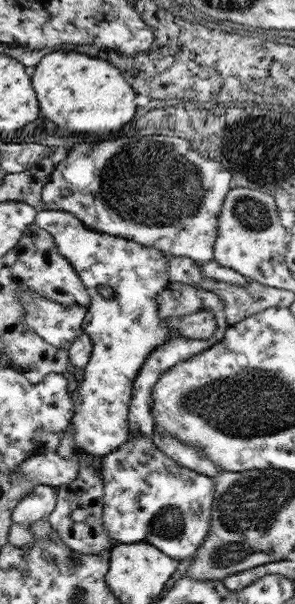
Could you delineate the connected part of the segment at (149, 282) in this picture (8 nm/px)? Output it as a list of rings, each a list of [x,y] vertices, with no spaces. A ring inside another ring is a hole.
[[[38,210],[33,224],[52,236],[57,252],[73,265],[90,296],[89,307],[81,327],[92,341],[92,352],[79,373],[80,387],[77,388],[79,397],[74,403],[73,416],[70,421],[75,445],[88,456],[102,456],[117,450],[122,443],[128,440],[130,432],[128,408],[129,400],[132,398],[133,380],[137,378],[137,372],[144,366],[150,352],[162,345],[170,334],[181,334],[181,336],[198,340],[210,338],[217,328],[217,323],[213,319],[213,312],[206,309],[184,317],[162,319],[158,316],[157,296],[170,285],[167,272],[170,255],[167,256],[154,248],[146,248],[144,245],[137,244],[136,241],[125,240],[124,237],[96,232],[82,225],[82,222],[69,212],[62,210]]]

